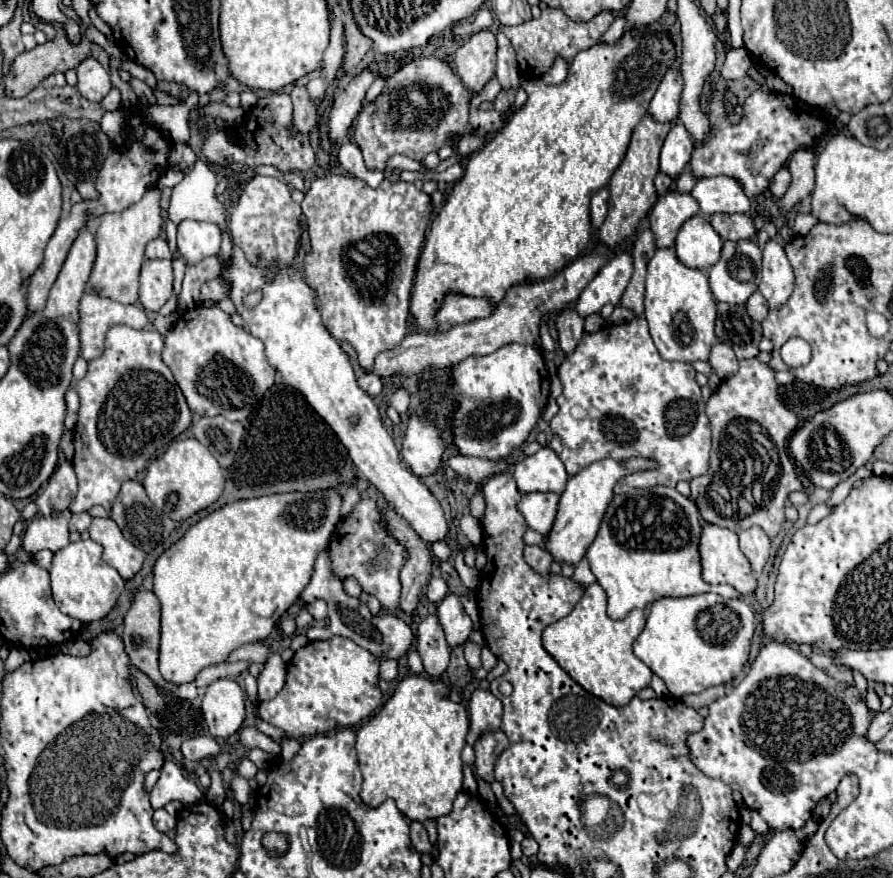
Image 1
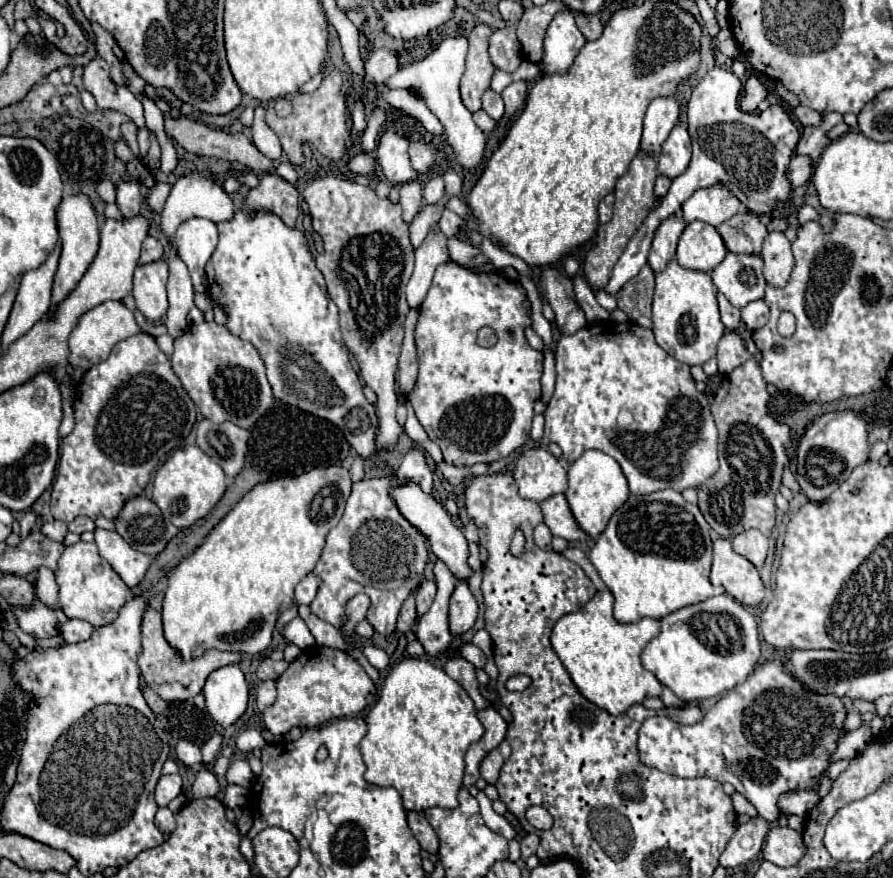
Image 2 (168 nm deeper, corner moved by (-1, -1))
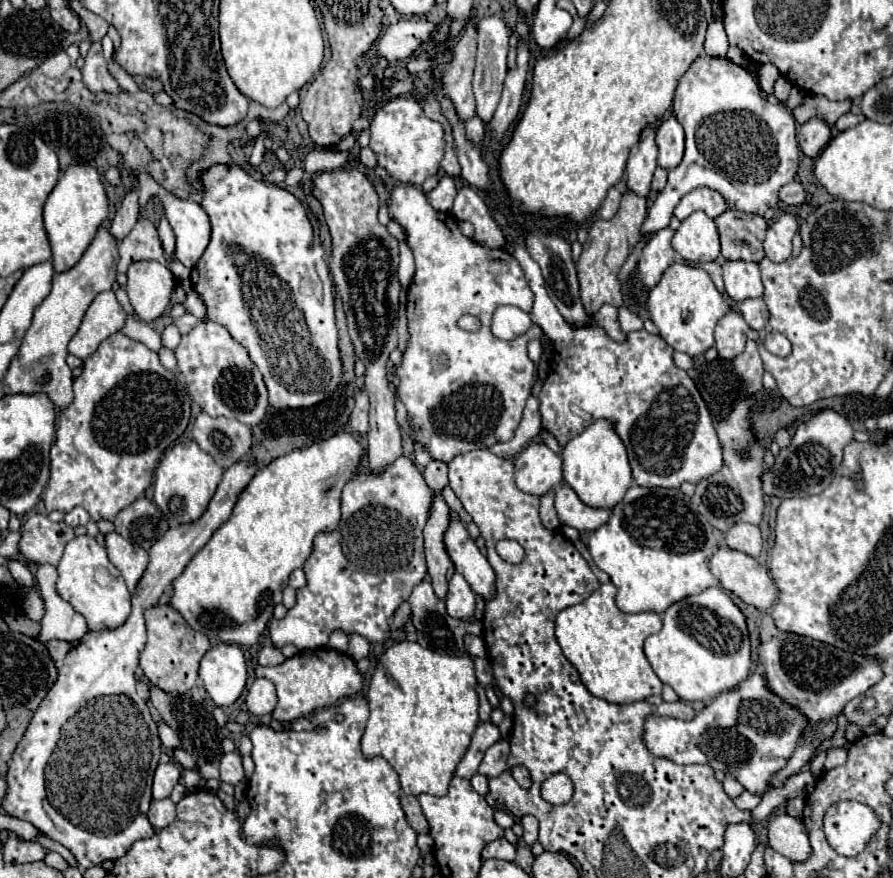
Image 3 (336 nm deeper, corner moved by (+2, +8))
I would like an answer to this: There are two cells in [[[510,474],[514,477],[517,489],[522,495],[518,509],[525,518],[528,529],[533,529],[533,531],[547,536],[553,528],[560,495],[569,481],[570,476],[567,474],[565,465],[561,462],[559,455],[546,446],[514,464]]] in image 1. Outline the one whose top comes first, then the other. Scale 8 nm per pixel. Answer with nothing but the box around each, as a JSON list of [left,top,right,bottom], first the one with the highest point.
[[510,446,570,495],[518,492,560,536]]

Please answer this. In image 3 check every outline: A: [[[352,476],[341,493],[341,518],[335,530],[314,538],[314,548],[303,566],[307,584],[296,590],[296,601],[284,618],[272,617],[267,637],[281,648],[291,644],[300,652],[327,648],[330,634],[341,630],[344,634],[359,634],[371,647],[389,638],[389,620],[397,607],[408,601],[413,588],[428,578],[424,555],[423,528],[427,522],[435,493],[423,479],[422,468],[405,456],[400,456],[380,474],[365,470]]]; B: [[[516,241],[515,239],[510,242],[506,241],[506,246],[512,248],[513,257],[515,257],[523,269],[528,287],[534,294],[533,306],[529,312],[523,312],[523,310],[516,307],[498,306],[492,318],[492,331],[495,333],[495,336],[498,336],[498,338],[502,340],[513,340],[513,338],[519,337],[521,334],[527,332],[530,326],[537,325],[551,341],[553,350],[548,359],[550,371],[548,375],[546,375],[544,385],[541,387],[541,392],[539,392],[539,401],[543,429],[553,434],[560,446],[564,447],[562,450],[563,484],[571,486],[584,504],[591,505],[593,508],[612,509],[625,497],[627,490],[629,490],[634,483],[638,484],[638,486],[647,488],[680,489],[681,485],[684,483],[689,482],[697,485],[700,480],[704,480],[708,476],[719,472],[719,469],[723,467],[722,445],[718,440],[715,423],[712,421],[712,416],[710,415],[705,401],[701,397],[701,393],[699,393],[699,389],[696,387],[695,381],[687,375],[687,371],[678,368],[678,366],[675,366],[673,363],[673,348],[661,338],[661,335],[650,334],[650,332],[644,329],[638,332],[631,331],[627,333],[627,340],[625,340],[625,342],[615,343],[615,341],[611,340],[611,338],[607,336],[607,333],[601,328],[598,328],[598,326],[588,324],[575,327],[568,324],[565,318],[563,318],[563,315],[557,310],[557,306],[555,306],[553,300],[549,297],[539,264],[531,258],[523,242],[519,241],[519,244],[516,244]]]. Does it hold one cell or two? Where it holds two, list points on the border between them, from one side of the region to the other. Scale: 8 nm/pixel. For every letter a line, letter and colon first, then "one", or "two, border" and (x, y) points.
A: one
B: two, border (564, 447), (593, 420), (601, 417), (609, 419), (618, 437), (626, 447), (634, 482)

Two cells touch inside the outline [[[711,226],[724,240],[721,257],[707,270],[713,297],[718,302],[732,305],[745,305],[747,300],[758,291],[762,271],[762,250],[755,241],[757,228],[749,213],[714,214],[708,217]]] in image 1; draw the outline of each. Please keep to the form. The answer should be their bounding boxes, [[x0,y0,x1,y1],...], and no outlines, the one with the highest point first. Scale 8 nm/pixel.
[[708,213,757,241],[707,240,762,305]]

